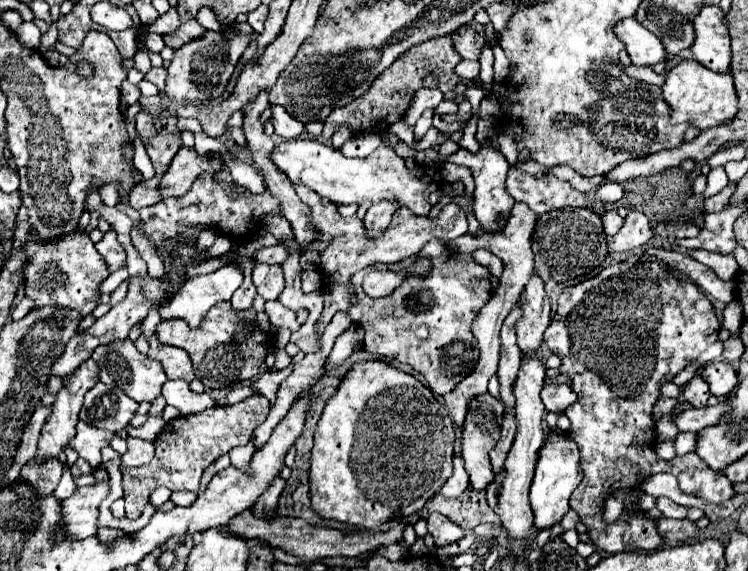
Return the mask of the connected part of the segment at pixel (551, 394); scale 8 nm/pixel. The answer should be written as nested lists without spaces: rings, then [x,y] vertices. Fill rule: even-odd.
[[[545,385],[543,393],[541,393],[541,401],[543,401],[547,411],[561,413],[571,403],[577,401],[577,395],[569,385]]]

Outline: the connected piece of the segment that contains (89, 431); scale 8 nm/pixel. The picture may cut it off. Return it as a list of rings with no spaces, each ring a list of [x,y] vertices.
[[[79,421],[77,423],[77,435],[71,439],[69,447],[73,447],[79,453],[79,457],[87,459],[91,467],[99,467],[101,465],[101,449],[111,443],[113,435],[115,433],[95,429],[95,427]]]

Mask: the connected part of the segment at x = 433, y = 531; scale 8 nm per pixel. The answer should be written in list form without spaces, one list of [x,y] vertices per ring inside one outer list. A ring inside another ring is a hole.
[[[431,513],[427,517],[427,531],[435,539],[435,545],[437,547],[451,545],[451,543],[463,539],[463,535],[465,535],[465,531],[459,525],[455,525],[453,521],[449,521],[441,513]]]

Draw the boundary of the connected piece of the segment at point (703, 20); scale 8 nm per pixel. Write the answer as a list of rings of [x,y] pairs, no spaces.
[[[703,7],[701,13],[695,17],[695,43],[691,47],[691,55],[703,67],[729,73],[731,63],[731,47],[729,47],[729,33],[723,23],[723,11],[719,7]]]

